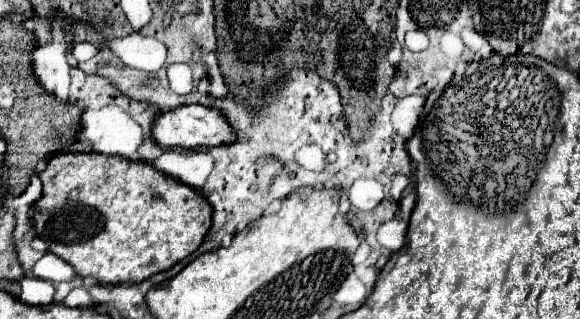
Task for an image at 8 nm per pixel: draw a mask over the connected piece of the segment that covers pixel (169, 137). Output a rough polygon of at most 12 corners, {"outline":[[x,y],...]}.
{"outline":[[203,105],[159,113],[151,137],[163,149],[215,147],[235,139]]}

